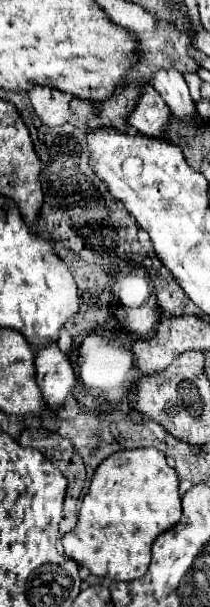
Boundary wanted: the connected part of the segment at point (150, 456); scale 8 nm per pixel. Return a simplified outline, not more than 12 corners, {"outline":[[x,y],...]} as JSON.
{"outline":[[159,449],[95,471],[69,559],[141,577],[181,519],[179,477]]}

